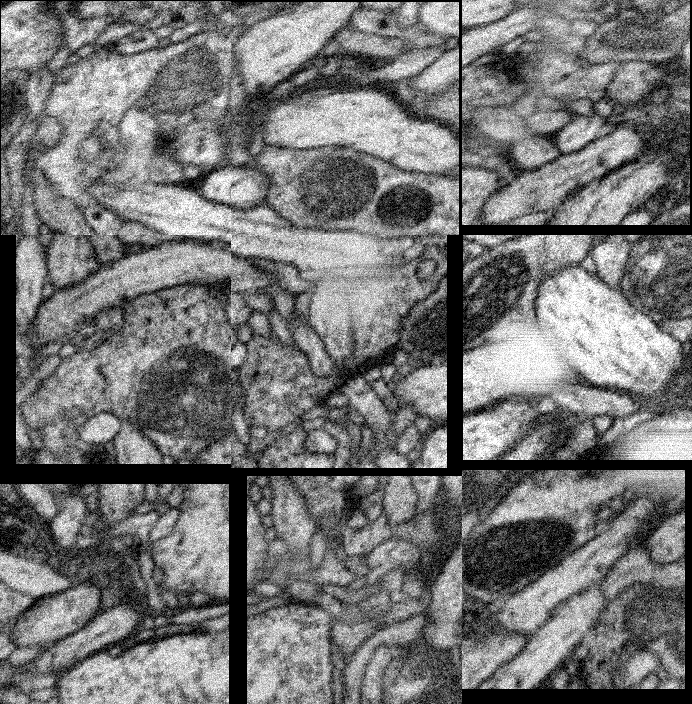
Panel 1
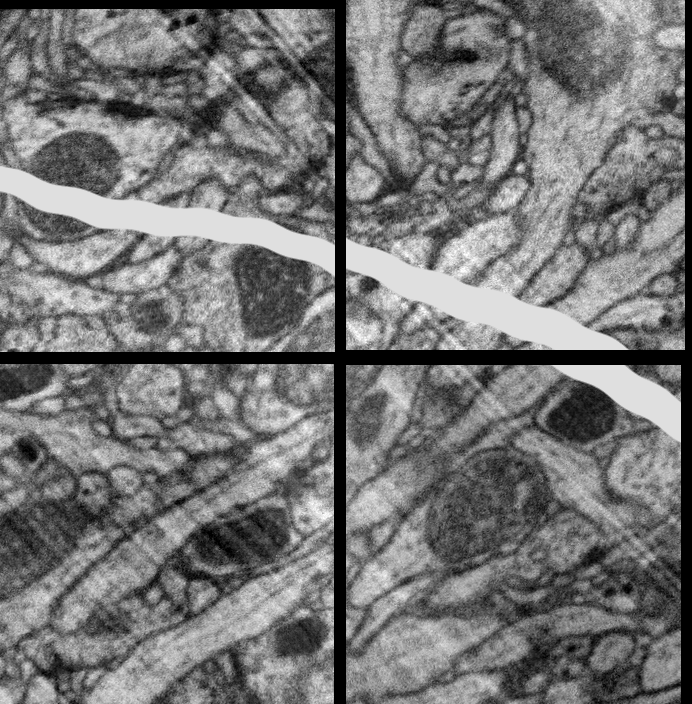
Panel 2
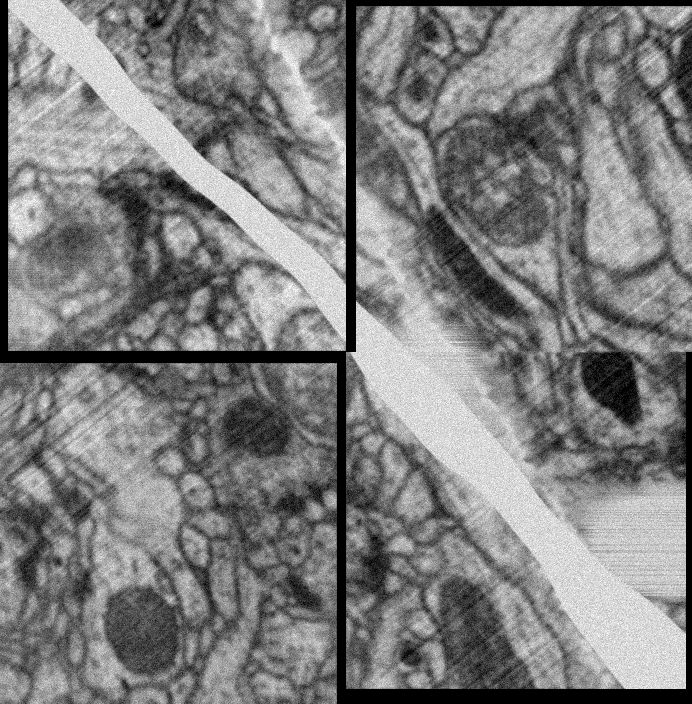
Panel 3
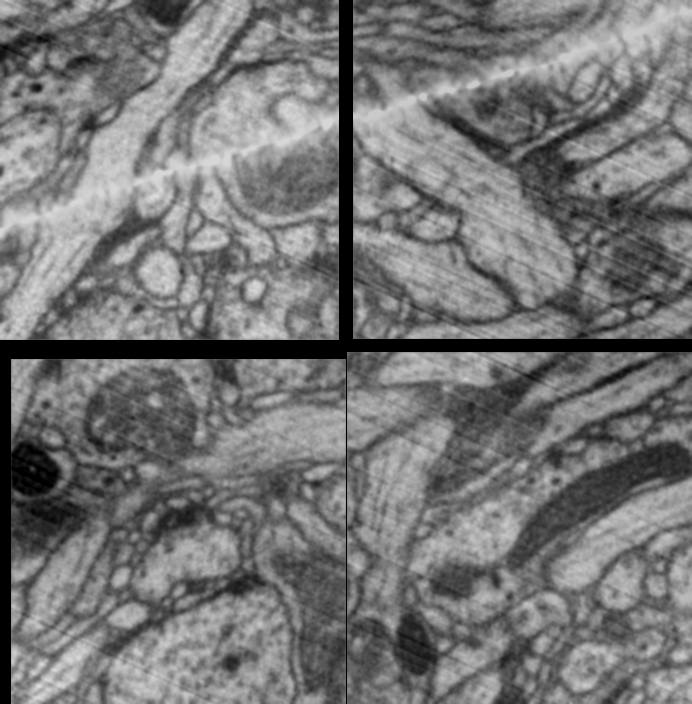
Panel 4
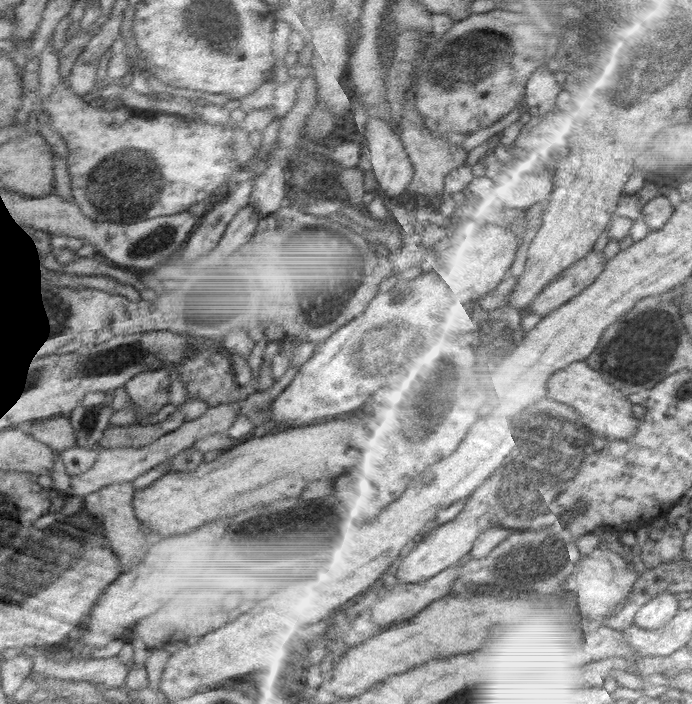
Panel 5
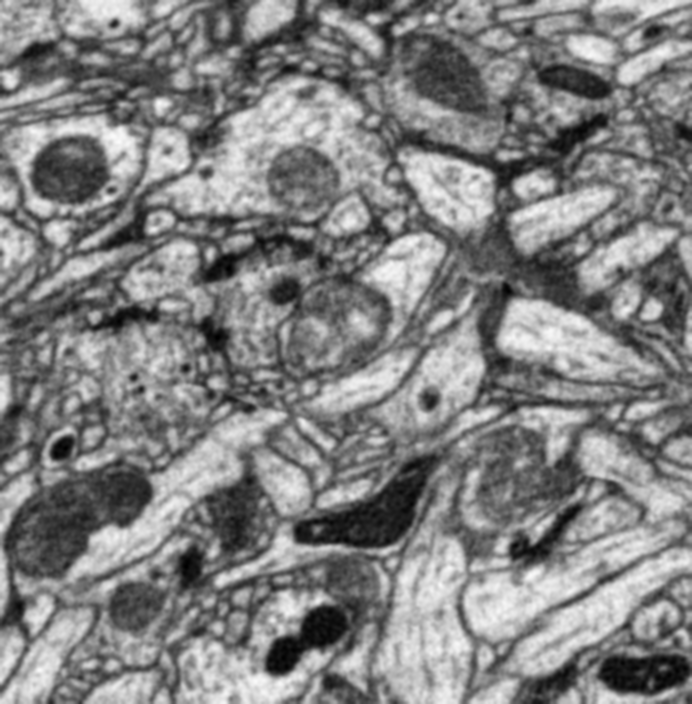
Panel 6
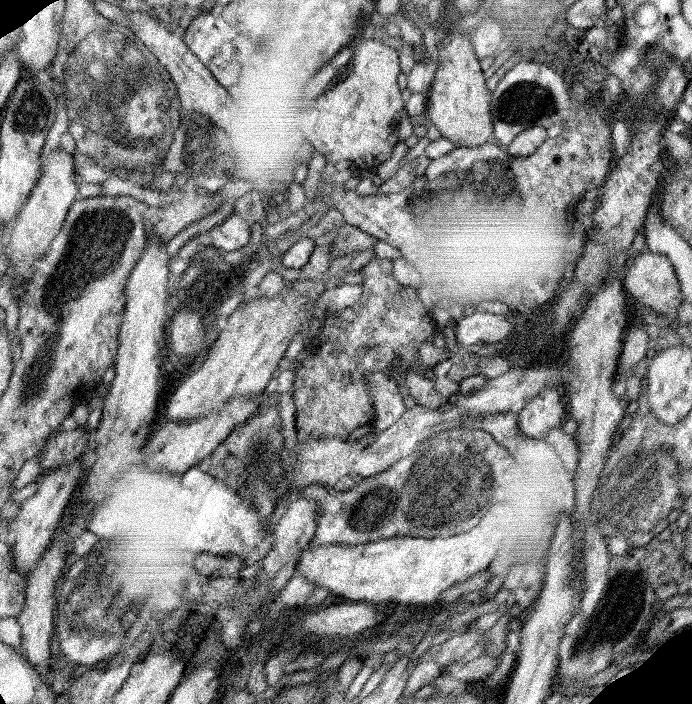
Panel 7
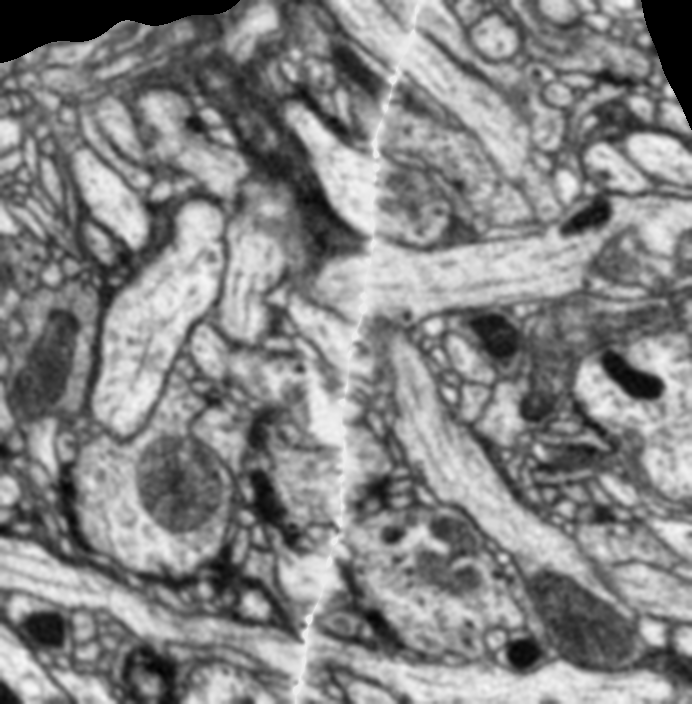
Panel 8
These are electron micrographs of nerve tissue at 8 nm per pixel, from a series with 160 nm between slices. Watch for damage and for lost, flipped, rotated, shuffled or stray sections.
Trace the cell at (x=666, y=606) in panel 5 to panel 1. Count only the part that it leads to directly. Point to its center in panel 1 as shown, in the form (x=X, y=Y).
(x=667, y=542)

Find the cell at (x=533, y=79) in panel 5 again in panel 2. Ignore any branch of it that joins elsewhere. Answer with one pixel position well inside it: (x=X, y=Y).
(x=506, y=151)

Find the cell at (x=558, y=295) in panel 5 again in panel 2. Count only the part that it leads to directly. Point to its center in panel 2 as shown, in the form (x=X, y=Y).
(x=551, y=285)

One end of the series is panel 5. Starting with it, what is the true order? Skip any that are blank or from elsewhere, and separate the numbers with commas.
5, 2, 3, 6, 8, 4, 7, 1

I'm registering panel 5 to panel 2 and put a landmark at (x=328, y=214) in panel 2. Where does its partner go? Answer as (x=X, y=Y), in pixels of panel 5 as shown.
(x=378, y=228)

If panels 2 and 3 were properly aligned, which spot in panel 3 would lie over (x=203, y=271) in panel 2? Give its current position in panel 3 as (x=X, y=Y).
(x=224, y=501)

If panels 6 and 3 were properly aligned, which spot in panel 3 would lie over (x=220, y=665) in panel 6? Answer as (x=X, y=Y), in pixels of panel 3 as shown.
(x=645, y=481)

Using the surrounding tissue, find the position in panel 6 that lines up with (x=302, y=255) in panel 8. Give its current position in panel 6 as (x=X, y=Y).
(x=491, y=364)

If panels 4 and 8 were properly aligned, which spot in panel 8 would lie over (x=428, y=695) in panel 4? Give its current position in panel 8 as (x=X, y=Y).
(x=636, y=188)

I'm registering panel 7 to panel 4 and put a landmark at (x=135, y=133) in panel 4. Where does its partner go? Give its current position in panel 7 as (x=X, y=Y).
(x=586, y=451)

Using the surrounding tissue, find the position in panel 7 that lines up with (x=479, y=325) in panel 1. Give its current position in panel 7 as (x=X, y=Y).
(x=244, y=437)

